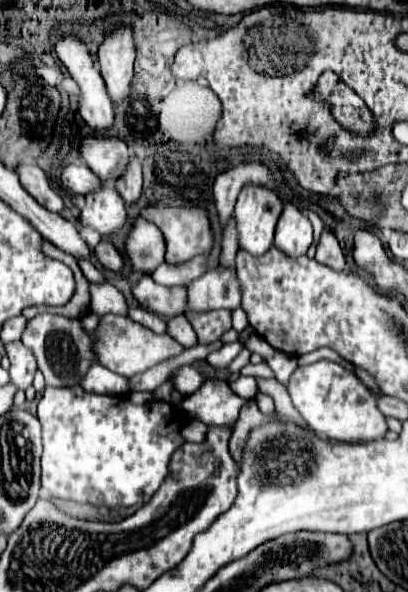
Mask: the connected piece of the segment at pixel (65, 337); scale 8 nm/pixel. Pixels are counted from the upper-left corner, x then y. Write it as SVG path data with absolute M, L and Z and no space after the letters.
M39 314L33 320L29 320L27 330L23 332L23 338L21 338L21 342L33 352L37 366L45 376L45 384L55 388L81 384L89 368L97 364L97 354L93 350L95 340L97 338L93 330L85 330L81 326L81 320L55 316L55 314Z

